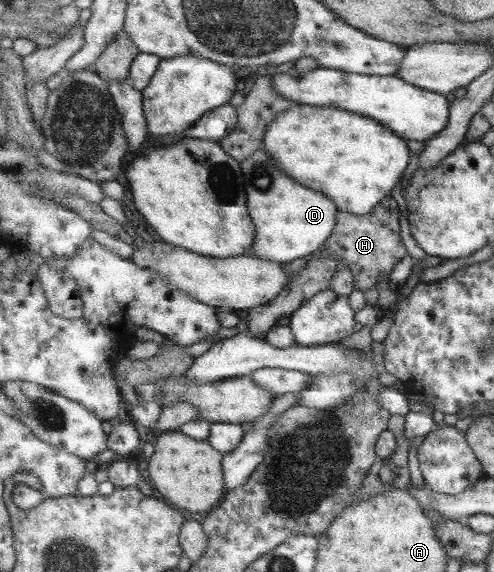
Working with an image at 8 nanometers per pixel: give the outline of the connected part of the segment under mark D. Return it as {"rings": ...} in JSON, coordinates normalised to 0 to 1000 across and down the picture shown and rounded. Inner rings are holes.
{"rings":[[[536,255],[488,283],[496,302],[506,379],[520,395],[508,444],[563,460],[628,449],[644,442],[682,392],[682,358],[652,337],[640,337],[591,309],[579,309],[561,281],[538,267]]]}

